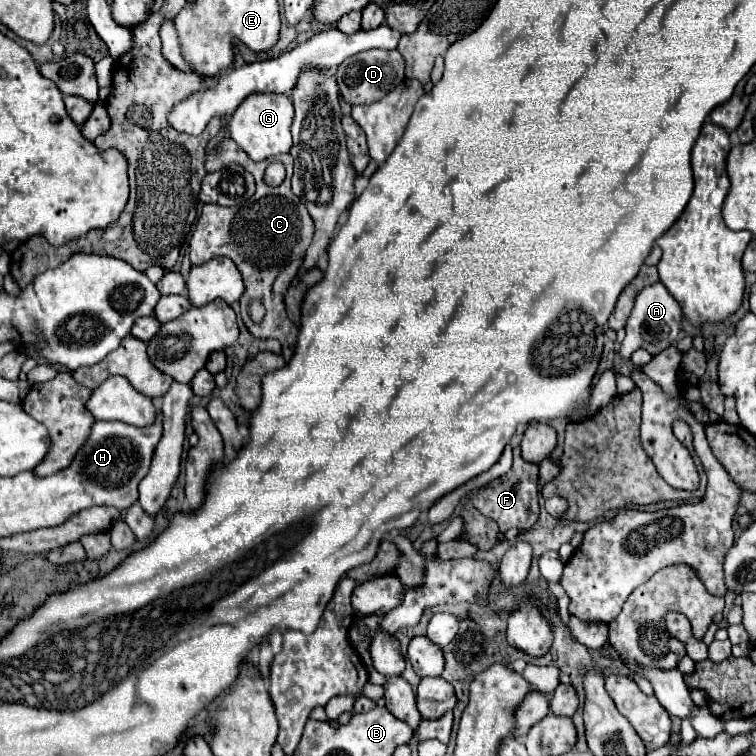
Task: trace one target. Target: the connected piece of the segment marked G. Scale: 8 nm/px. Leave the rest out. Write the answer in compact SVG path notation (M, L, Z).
M250 93L240 107L234 111L230 121L230 137L250 155L252 161L262 161L288 153L292 147L290 125L294 117L294 107L288 95L284 93Z

